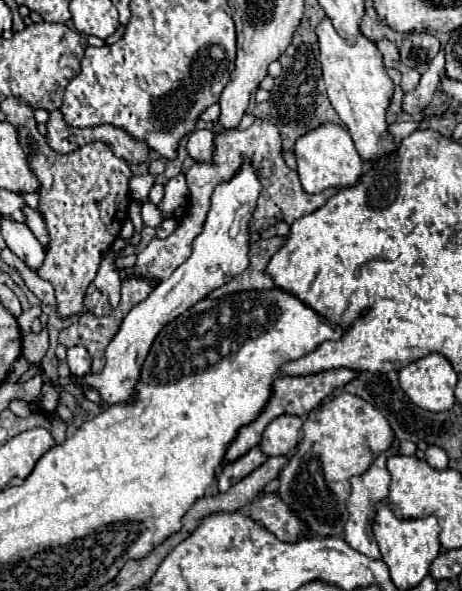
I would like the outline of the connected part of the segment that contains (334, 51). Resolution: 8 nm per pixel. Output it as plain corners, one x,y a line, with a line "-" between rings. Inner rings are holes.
323,17
321,23
317,25
317,43
321,53
319,59
321,59
323,81
327,87
327,97
339,119
349,129
361,159
375,161
393,155
397,151
397,145
393,143
393,139
389,139
389,125
385,121
385,113
391,103
395,87
385,71
383,57
377,45
363,33
357,35
353,45
345,43
345,39
337,35
335,27
327,17

